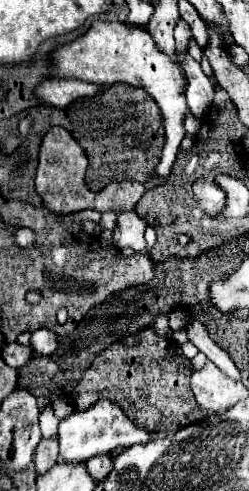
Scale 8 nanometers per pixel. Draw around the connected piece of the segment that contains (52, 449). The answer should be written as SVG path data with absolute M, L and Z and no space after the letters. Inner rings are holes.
M41 440L35 452L35 466L37 466L37 474L43 474L45 470L49 470L55 462L59 460L59 444L57 440Z

